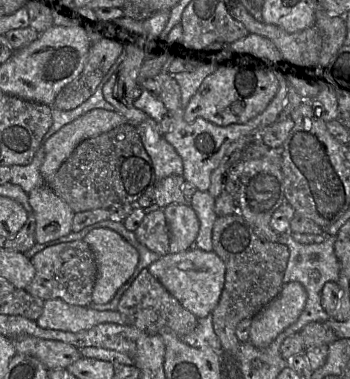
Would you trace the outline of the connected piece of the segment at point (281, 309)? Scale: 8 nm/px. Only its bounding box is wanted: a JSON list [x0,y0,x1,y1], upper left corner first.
[249,282,307,348]

